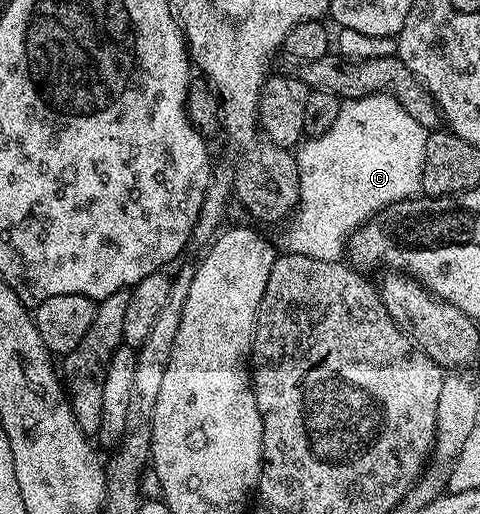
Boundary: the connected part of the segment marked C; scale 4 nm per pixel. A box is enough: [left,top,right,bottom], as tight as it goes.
[283,95,427,262]

